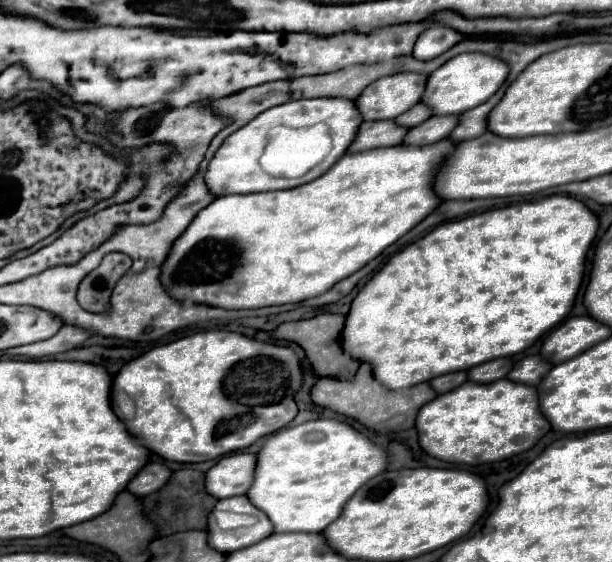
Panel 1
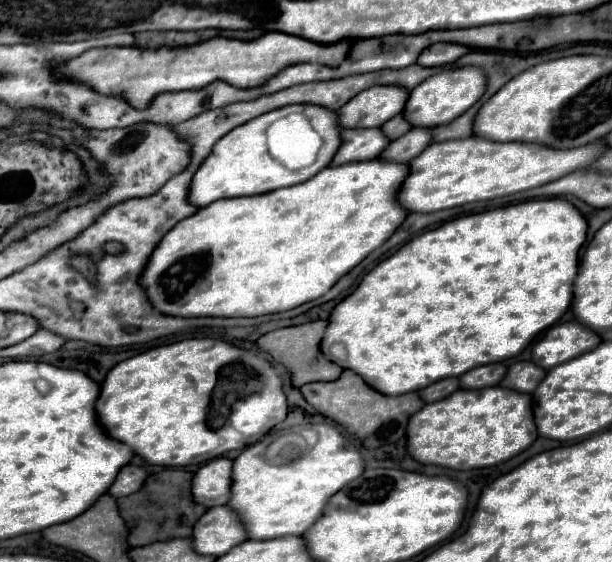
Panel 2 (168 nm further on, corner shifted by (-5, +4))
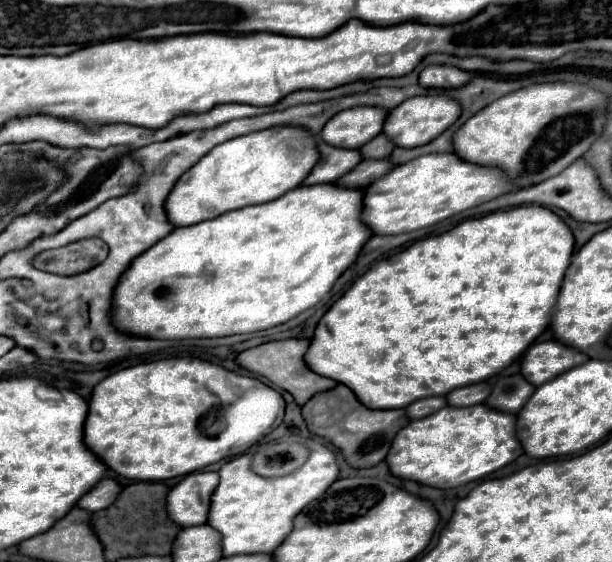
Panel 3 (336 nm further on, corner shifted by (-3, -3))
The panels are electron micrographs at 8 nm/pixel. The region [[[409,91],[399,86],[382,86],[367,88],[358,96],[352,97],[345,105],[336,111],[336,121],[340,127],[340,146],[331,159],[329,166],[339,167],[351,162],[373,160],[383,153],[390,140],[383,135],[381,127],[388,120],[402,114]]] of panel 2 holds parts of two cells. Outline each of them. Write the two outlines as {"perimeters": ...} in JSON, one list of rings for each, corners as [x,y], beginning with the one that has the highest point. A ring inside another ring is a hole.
{"perimeters":[[[[378,85],[367,88],[336,111],[336,121],[340,129],[381,129],[388,120],[402,114],[408,96],[409,91],[399,86]]],[[[379,128],[340,129],[340,146],[329,166],[373,160],[383,153],[390,140]]]]}

